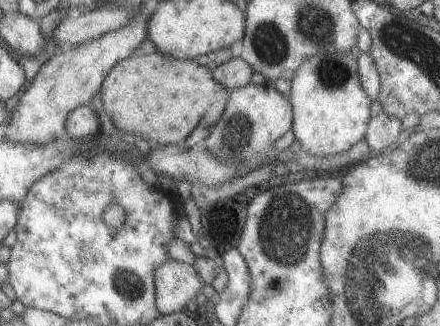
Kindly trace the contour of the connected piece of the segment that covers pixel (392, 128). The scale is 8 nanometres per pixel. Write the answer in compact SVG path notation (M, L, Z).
M382 110L375 117L370 117L364 139L372 153L380 152L381 149L390 148L390 145L402 133L402 129L400 119L396 119L392 115L385 115Z

